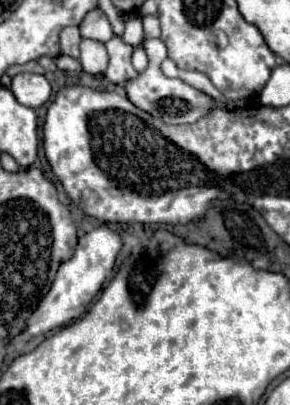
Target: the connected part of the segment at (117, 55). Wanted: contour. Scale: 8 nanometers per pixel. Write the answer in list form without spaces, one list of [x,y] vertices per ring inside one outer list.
[[[113,36],[105,44],[105,48],[107,48],[107,54],[109,54],[109,66],[103,72],[101,80],[97,82],[95,90],[99,90],[99,92],[105,92],[109,88],[123,90],[123,84],[127,80],[133,80],[133,78],[139,76],[137,70],[129,62],[129,44],[125,44],[119,36]]]

